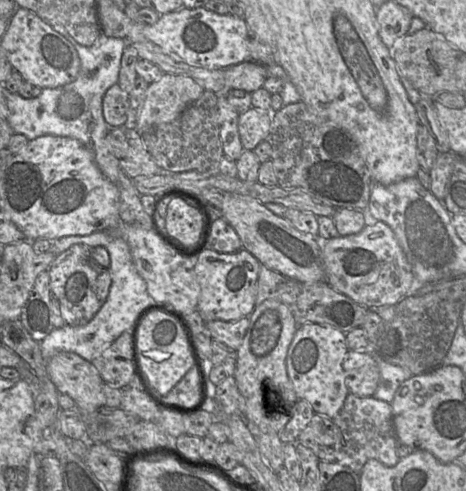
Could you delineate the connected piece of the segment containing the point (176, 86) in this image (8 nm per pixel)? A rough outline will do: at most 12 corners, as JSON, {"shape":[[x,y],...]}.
{"shape":[[164,73],[149,84],[135,121],[147,130],[175,120],[204,91]]}

